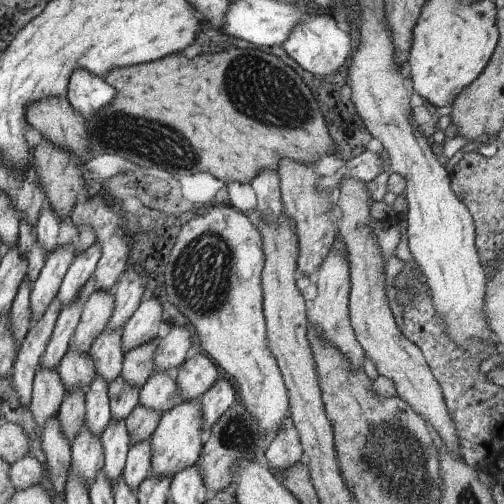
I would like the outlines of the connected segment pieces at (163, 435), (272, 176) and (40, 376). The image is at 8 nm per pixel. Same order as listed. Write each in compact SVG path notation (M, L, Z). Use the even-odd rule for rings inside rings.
M200 398L181 400L172 410L164 412L150 439L152 454L149 476L162 478L162 476L170 476L172 474L173 477L182 469L197 463L199 456L202 454L206 437L204 432L205 421Z
M264 168L264 170L250 182L257 196L257 207L254 211L262 214L264 220L272 220L272 224L276 224L283 212L280 180L277 170Z
M42 362L38 364L38 370L33 380L33 393L31 403L29 404L30 412L36 421L36 432L41 434L46 420L56 416L64 400L66 388L62 384L60 372L57 368L46 368Z

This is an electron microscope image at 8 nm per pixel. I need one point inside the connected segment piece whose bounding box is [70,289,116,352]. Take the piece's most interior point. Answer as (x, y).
(98, 309)

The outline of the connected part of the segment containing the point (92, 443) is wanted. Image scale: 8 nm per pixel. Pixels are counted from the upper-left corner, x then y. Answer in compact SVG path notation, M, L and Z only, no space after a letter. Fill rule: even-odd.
M86 424L71 443L72 472L90 487L100 468L104 466L104 446L100 436L94 436Z

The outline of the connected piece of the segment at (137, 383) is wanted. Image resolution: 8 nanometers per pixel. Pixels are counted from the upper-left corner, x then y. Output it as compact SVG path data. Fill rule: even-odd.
M157 337L152 342L132 348L125 353L120 375L126 380L126 384L140 389L146 384L154 370L154 352L156 352L159 342L160 339Z

